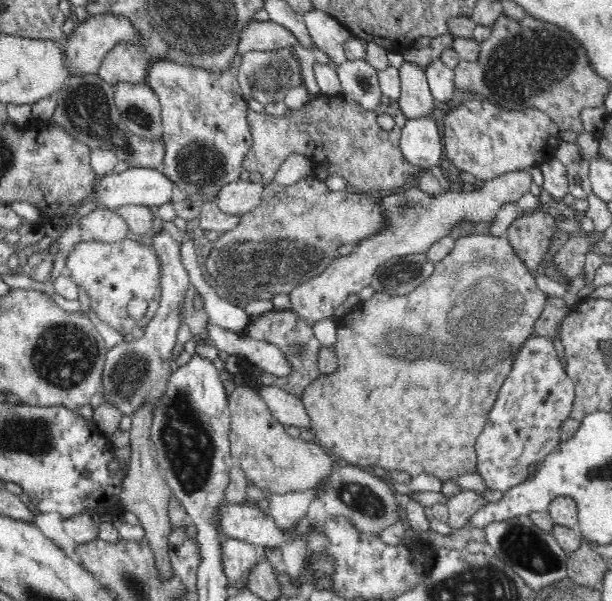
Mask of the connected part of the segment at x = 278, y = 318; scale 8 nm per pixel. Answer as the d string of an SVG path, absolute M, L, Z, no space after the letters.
M274 309L260 316L250 316L249 323L247 323L247 327L243 329L242 333L249 336L249 338L277 344L277 348L285 352L285 356L291 362L291 373L285 375L285 377L277 377L267 373L264 369L248 365L241 357L241 371L243 371L243 376L247 376L247 380L249 380L249 387L251 385L277 386L291 394L295 394L297 397L301 397L303 390L320 374L318 369L318 353L321 347L319 340L313 333L311 323L299 317L295 312Z

